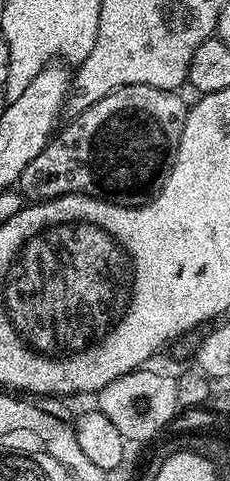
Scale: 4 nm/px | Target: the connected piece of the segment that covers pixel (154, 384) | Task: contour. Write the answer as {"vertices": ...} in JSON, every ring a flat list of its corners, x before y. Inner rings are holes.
{"vertices":[[144,368,134,370,98,390,97,409,109,416,117,432,127,439,128,443,147,442,150,438,158,439,163,429,175,418,180,409,177,402,177,382,170,374,162,374,159,370]]}

